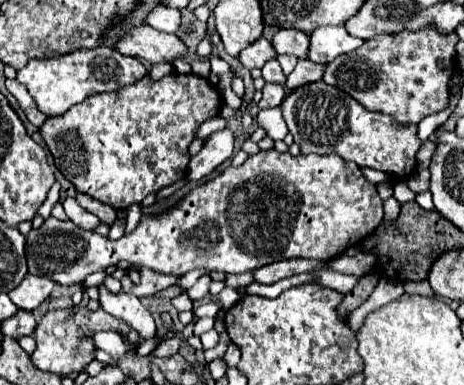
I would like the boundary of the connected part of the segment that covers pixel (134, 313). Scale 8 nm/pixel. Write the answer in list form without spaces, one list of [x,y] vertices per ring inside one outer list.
[[[98,286],[98,290],[100,290],[100,306],[104,312],[124,320],[130,328],[134,328],[142,336],[142,340],[148,340],[156,334],[154,318],[144,308],[138,296],[128,294],[124,290],[120,290],[118,294],[110,294],[110,290],[106,290],[104,286]]]

